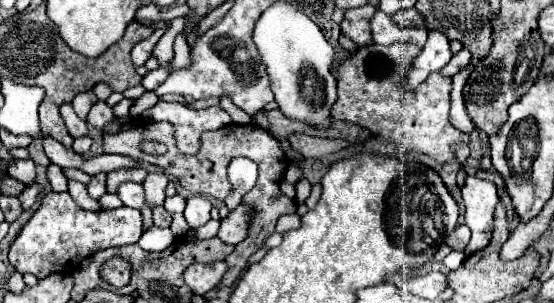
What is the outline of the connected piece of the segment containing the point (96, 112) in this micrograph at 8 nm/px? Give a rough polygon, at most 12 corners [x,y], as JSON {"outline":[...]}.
{"outline":[[106,102],[92,106],[86,122],[102,130],[116,120]]}

